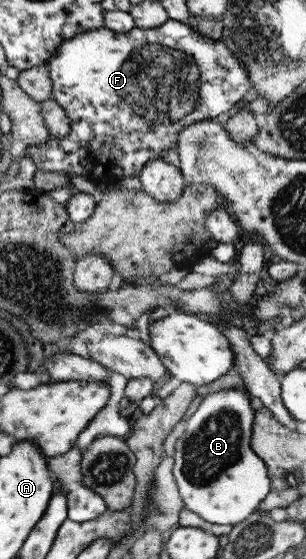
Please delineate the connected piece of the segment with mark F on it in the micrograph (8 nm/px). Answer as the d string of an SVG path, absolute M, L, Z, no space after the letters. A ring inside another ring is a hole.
M169 19L161 26L153 28L133 27L128 33L113 32L105 26L86 30L84 33L69 38L69 40L64 40L58 46L57 54L54 54L45 63L48 66L49 78L52 82L52 99L65 109L70 120L70 133L64 137L49 135L46 143L43 143L42 146L28 146L26 148L26 157L31 158L39 170L49 173L67 174L69 172L79 174L79 176L84 175L92 183L105 181L110 185L114 183L120 184L120 181L125 176L139 177L141 169L146 165L146 162L162 158L168 148L177 149L177 143L175 143L177 142L177 135L186 126L195 124L200 120L216 119L219 114L223 114L223 112L227 112L233 106L241 103L243 95L252 88L252 82L248 79L246 68L234 58L234 54L229 52L229 49L220 38L209 38L198 34L197 31L187 27L184 23L182 24L181 21L173 19Z

